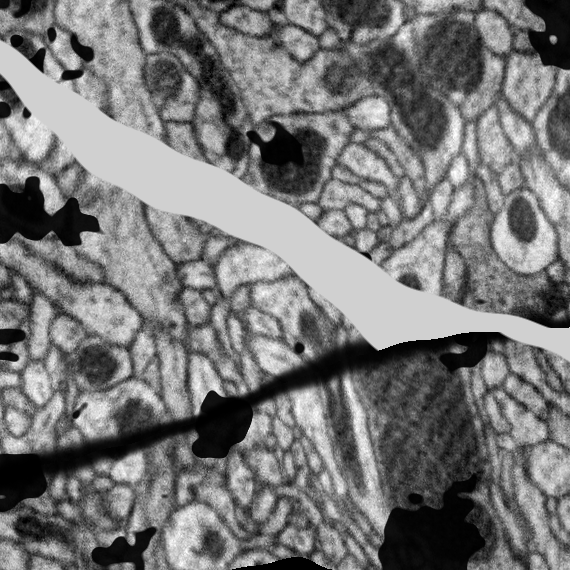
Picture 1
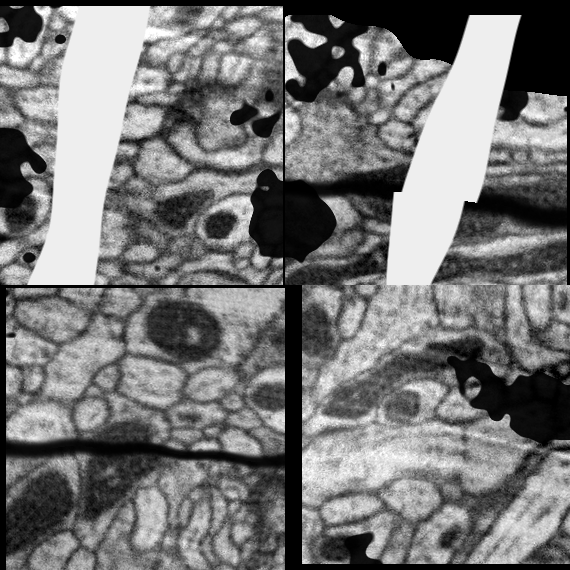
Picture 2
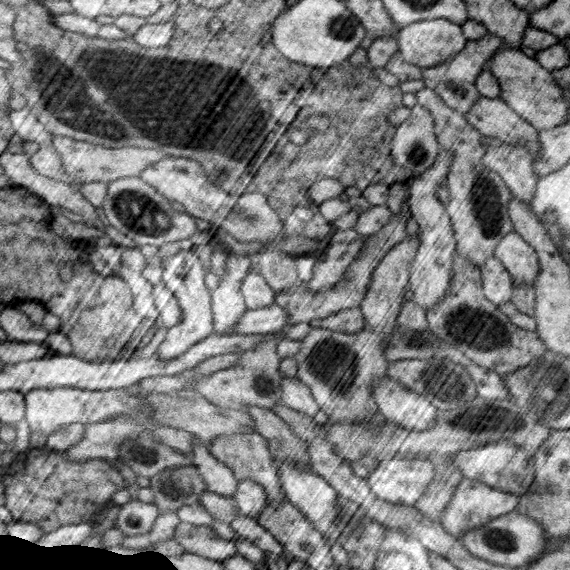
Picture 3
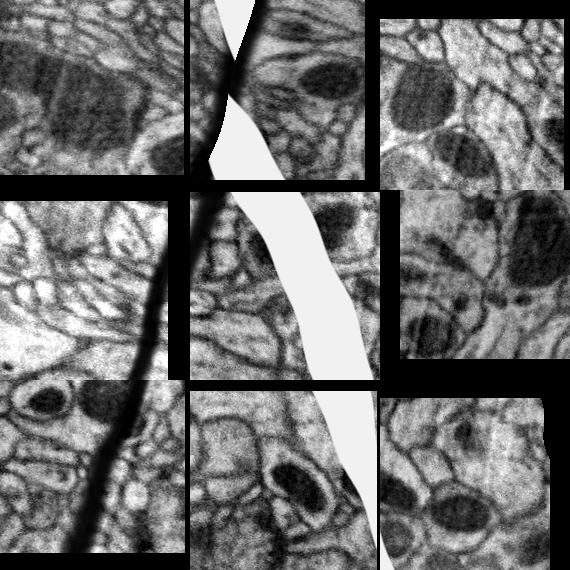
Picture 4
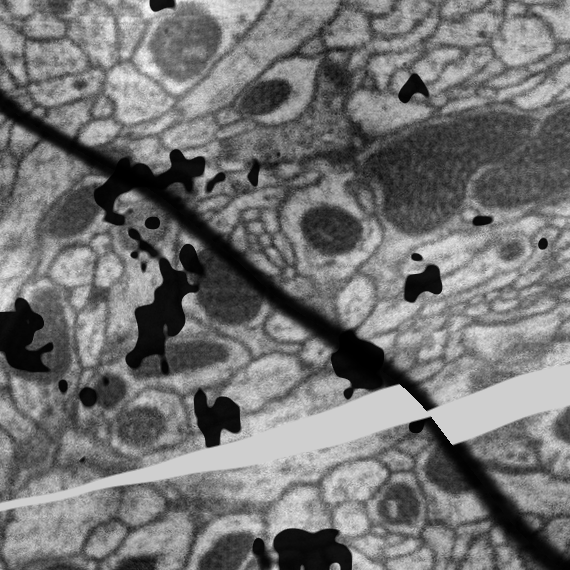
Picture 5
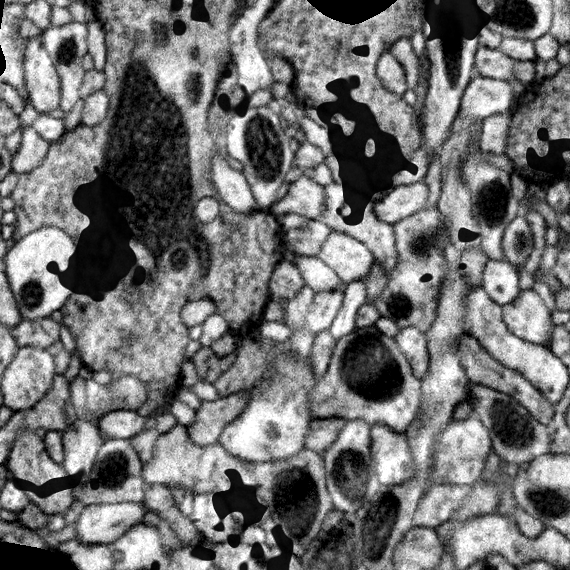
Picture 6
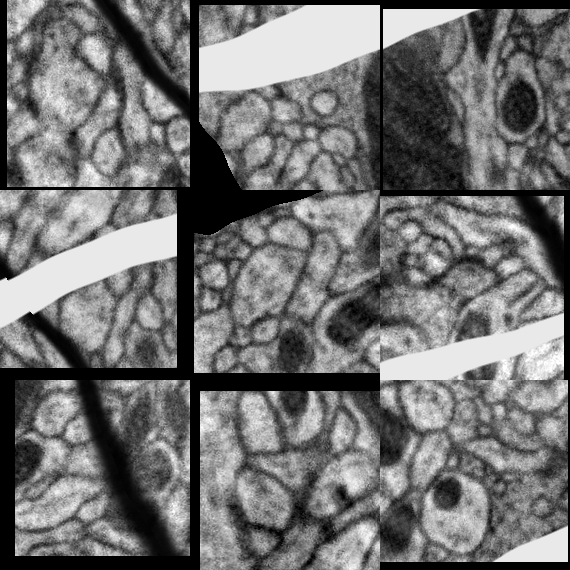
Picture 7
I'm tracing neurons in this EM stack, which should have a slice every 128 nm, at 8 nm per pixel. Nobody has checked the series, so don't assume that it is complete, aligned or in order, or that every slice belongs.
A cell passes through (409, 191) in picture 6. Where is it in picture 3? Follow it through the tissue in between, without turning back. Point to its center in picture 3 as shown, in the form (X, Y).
(183, 273)

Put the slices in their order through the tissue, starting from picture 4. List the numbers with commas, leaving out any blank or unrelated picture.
4, 5, 1, 2, 7, 3, 6

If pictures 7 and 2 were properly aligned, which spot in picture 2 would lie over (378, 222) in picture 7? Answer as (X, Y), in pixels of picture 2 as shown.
(22, 507)

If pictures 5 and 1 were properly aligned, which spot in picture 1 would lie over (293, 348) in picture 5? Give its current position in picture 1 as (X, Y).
(212, 262)

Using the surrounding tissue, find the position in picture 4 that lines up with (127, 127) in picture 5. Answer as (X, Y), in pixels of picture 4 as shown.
(400, 39)

